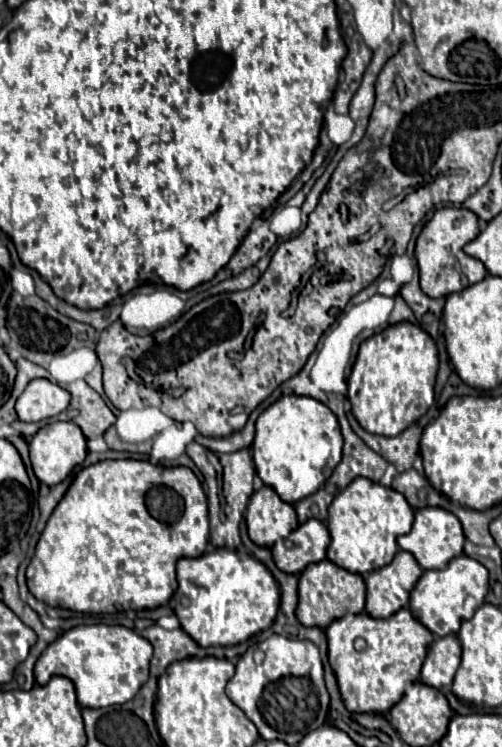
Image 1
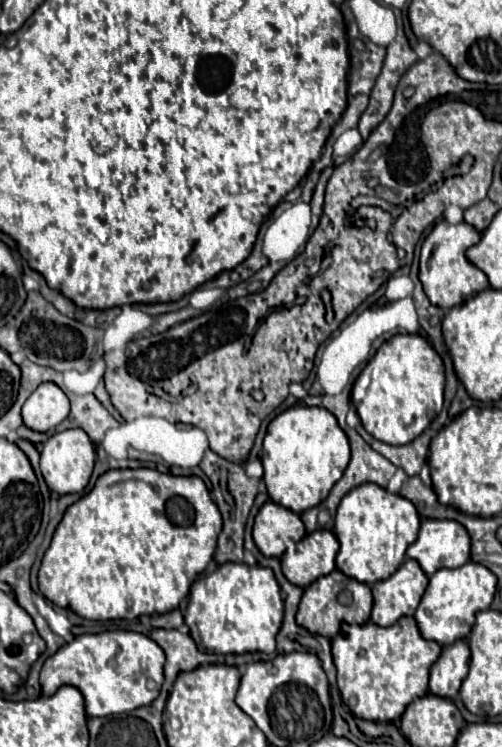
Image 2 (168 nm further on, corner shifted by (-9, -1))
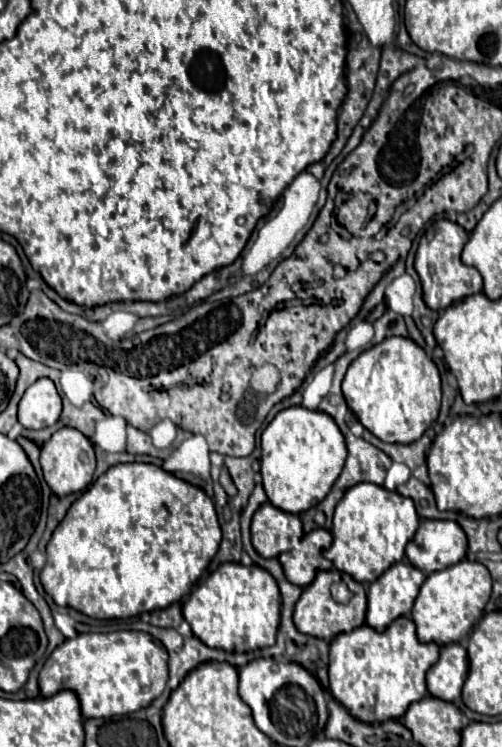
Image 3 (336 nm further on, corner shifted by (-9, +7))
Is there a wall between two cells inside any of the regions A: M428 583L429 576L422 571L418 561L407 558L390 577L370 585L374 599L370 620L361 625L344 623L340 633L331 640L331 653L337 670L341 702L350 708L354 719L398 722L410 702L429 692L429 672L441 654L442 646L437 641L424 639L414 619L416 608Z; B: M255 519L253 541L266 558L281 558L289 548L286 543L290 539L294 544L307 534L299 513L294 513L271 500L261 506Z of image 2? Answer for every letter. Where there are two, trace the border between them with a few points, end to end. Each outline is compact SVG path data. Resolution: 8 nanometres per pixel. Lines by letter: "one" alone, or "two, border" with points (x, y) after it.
A: two, border (413, 616), (400, 616), (387, 626), (381, 626), (370, 620)
B: one

